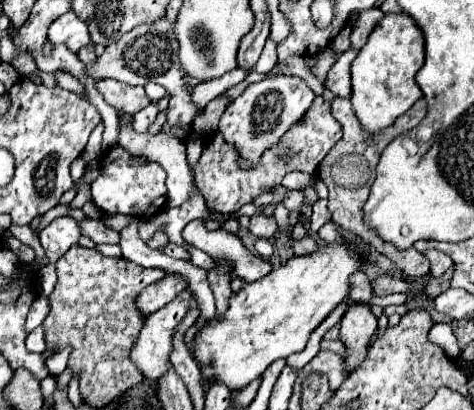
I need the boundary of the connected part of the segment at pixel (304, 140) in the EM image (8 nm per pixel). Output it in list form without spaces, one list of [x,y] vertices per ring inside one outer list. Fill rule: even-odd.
[[[320,95],[314,99],[314,105],[310,105],[310,109],[306,111],[306,117],[302,117],[298,125],[292,125],[288,133],[282,135],[282,141],[278,141],[278,145],[266,149],[260,161],[254,163],[250,169],[242,169],[238,149],[222,141],[222,133],[214,133],[214,137],[208,143],[204,141],[202,155],[194,169],[194,175],[198,179],[198,191],[202,193],[210,209],[220,213],[236,213],[242,205],[252,203],[264,191],[270,191],[274,185],[280,185],[286,173],[290,171],[314,173],[320,161],[326,157],[326,153],[340,141],[340,137],[342,129],[330,113],[330,103],[324,101]]]

